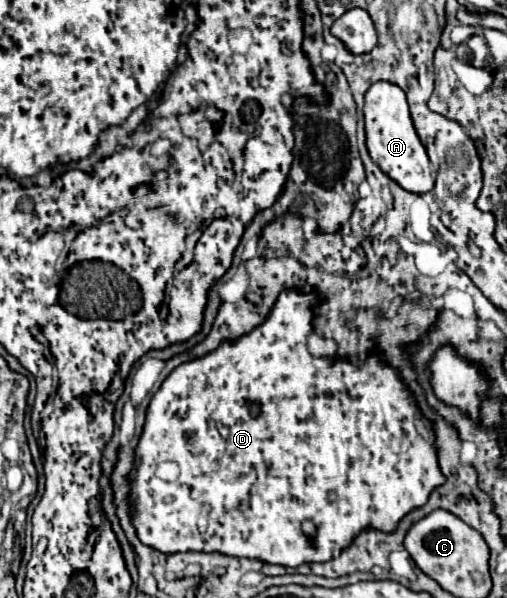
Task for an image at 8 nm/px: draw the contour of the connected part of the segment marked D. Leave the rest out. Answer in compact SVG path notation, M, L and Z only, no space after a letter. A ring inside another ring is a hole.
M285 289L279 293L273 309L265 317L265 321L255 327L253 331L241 335L239 339L227 339L211 353L191 359L187 363L181 363L175 367L169 377L161 383L159 391L151 397L151 403L147 407L147 417L143 425L143 433L139 437L139 443L135 447L135 461L133 471L129 473L129 483L133 489L129 489L129 495L133 499L133 511L131 521L137 529L137 537L143 545L153 547L165 555L173 553L187 553L187 551L203 551L203 553L223 553L229 557L247 557L247 559L259 559L265 563L277 563L299 567L303 563L321 563L329 561L331 557L339 557L339 551L347 549L351 541L365 529L377 529L377 531L395 531L399 521L413 509L423 507L439 485L445 483L445 475L439 467L437 459L437 447L435 447L435 431L427 417L421 415L415 397L411 395L409 387L399 377L399 371L393 369L387 361L383 361L383 351L373 349L365 357L365 361L351 361L347 357L313 357L307 351L307 337L313 333L313 319L315 319L315 307L319 305L319 293L311 289L309 293L303 293L301 289ZM163 461L173 461L179 465L179 477L169 483L159 477L155 477L155 467ZM335 491L339 501L331 503L327 499L327 493ZM305 519L311 519L317 527L317 533L313 539L307 539L307 535L301 531L301 523ZM287 543L287 553L283 553L279 563L279 547Z

